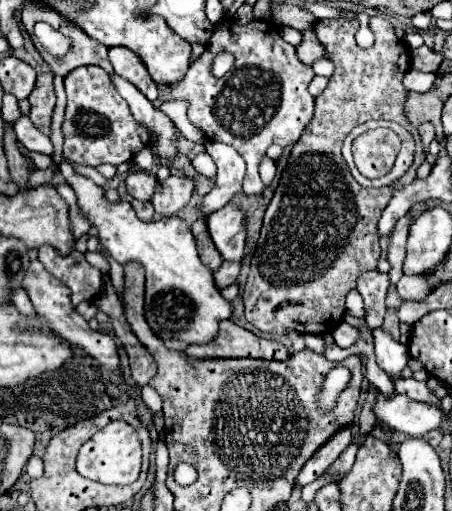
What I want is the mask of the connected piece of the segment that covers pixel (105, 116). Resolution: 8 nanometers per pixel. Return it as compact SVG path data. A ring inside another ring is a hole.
M78 67L64 79L68 107L64 117L64 157L82 165L98 167L102 163L120 165L130 161L148 145L148 129L134 121L128 103L114 89L110 75L102 67Z

